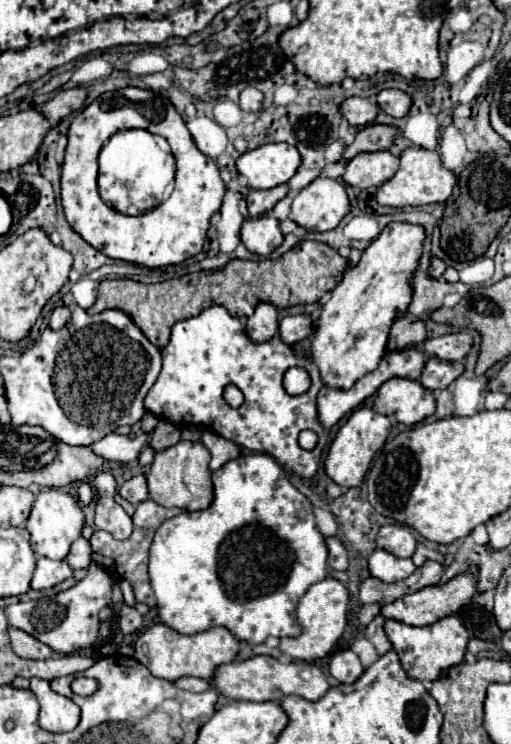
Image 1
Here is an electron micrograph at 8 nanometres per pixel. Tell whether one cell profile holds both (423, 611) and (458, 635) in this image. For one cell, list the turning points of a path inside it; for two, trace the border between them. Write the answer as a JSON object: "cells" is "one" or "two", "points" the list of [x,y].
{"cells":"two","points":[[386,619],[396,619],[397,621],[407,623],[407,625],[424,627],[425,625],[436,623],[439,619],[443,619],[443,617],[457,615]]}

